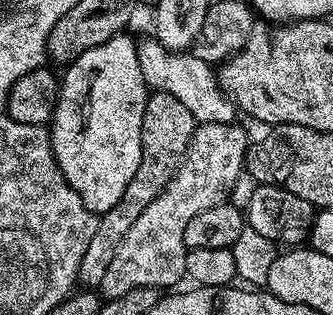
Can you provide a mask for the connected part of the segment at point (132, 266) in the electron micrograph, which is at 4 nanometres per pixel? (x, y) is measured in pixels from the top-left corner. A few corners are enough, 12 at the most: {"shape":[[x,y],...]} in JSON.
{"shape":[[239,124],[195,127],[183,163],[137,216],[97,290],[171,286],[185,228],[232,196]]}

